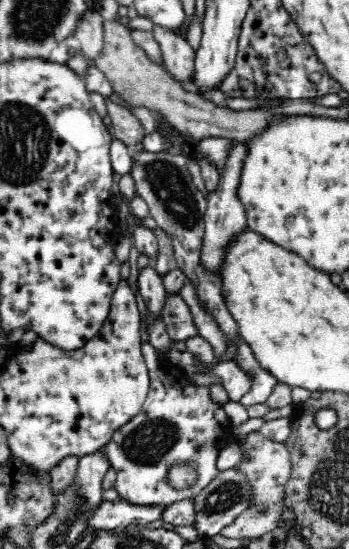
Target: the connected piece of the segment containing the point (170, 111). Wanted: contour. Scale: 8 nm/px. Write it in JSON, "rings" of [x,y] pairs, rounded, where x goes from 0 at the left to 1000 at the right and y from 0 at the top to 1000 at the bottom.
{"rings":[[[298,36],[295,38],[295,84],[292,89],[287,91],[287,97],[269,104],[266,113],[272,117],[272,122],[298,133],[298,138],[315,148],[315,153],[321,153],[321,160],[327,162],[324,169],[338,171],[344,179],[350,179],[350,184],[361,186],[367,193],[372,193],[372,200],[393,204],[401,208],[407,200],[418,195],[418,199],[430,200],[430,206],[441,204],[447,208],[458,208],[458,211],[470,213],[476,217],[476,222],[481,222],[490,231],[499,231],[510,240],[521,244],[539,244],[544,250],[556,251],[556,255],[579,255],[587,251],[607,251],[607,250],[636,250],[648,251],[650,255],[665,255],[665,257],[682,257],[688,260],[711,260],[716,253],[728,253],[734,246],[745,246],[756,235],[762,235],[762,230],[768,226],[785,224],[785,220],[802,220],[802,217],[814,217],[814,213],[837,213],[837,211],[814,211],[814,209],[779,209],[768,206],[765,202],[742,200],[742,199],[728,199],[728,200],[711,200],[711,202],[668,202],[653,197],[636,197],[636,195],[622,195],[607,184],[593,184],[587,182],[573,171],[556,173],[556,169],[544,169],[544,166],[527,164],[527,158],[521,158],[516,149],[507,149],[504,146],[496,144],[496,140],[487,137],[487,133],[473,126],[473,122],[464,117],[453,117],[441,113],[441,109],[430,109],[424,106],[424,98],[413,95],[413,91],[404,86],[395,86],[393,78],[384,78],[384,73],[378,71],[372,55],[361,51],[361,47],[344,44],[338,38],[309,38]]]}

